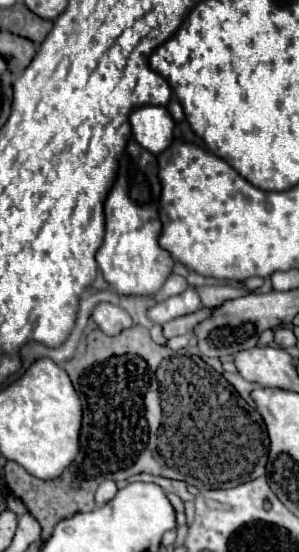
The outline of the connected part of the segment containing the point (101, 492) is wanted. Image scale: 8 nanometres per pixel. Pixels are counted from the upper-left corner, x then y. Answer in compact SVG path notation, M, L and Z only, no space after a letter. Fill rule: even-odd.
M105 480L105 482L101 482L99 488L97 488L95 504L97 504L97 506L103 506L103 504L109 502L115 494L117 494L117 486L115 486L115 482L113 482L113 480Z

